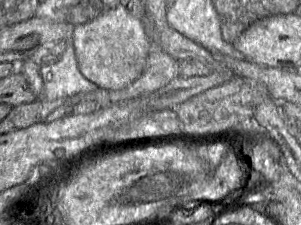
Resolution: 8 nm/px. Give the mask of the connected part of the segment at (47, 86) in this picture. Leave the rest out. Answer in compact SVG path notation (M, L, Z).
M68 40L67 47L56 63L41 66L43 93L37 99L55 100L78 93L94 91L99 87L80 72L73 43Z

